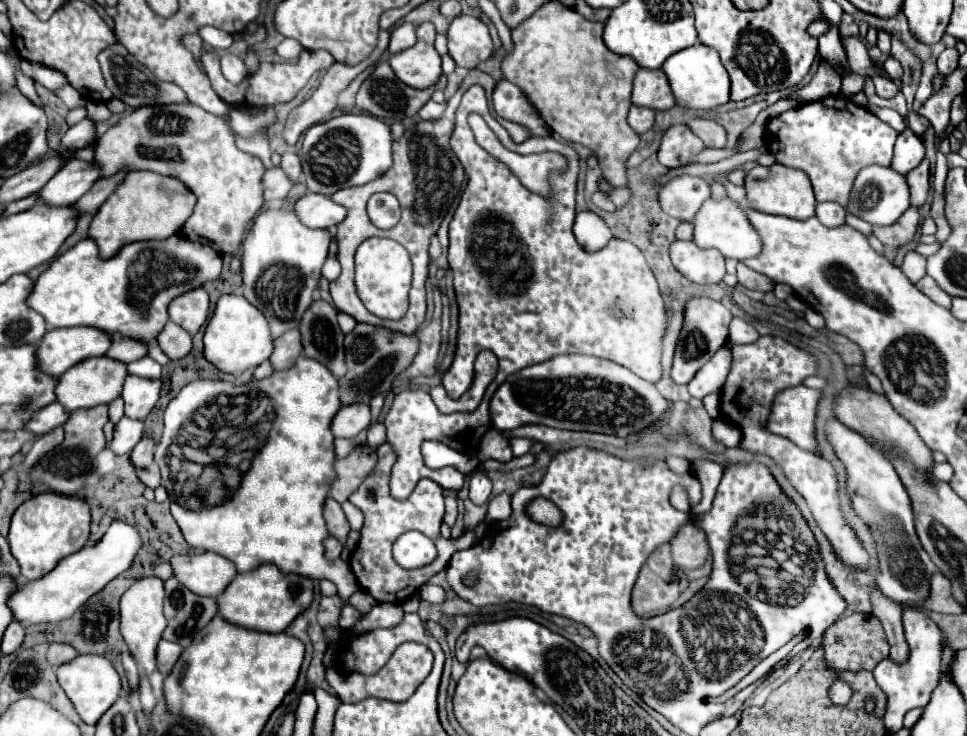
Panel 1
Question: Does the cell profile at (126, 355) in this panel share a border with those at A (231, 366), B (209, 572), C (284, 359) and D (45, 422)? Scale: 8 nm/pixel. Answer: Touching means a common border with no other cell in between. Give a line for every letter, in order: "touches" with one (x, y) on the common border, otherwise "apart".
A: apart
B: apart
C: apart
D: apart

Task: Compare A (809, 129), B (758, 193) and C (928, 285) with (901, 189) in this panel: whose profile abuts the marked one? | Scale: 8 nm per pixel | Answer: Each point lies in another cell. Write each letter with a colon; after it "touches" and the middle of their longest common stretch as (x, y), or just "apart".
A: touches (858, 173)
B: apart
C: apart

